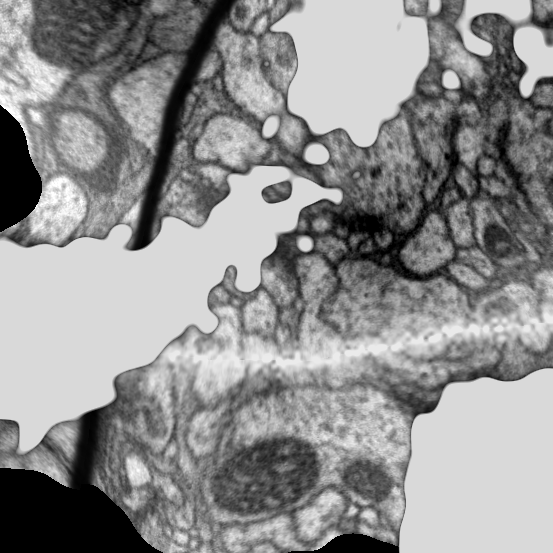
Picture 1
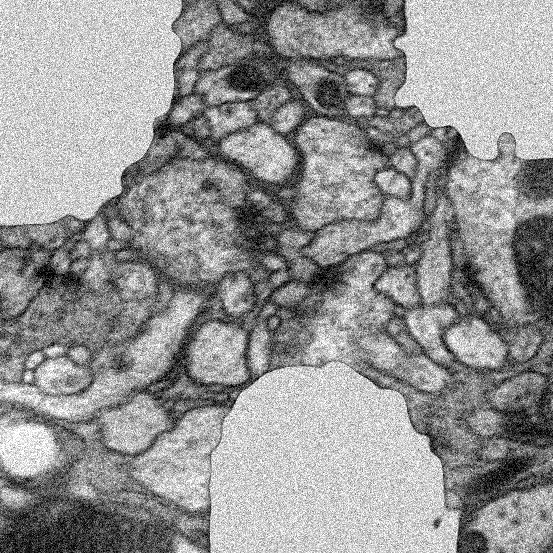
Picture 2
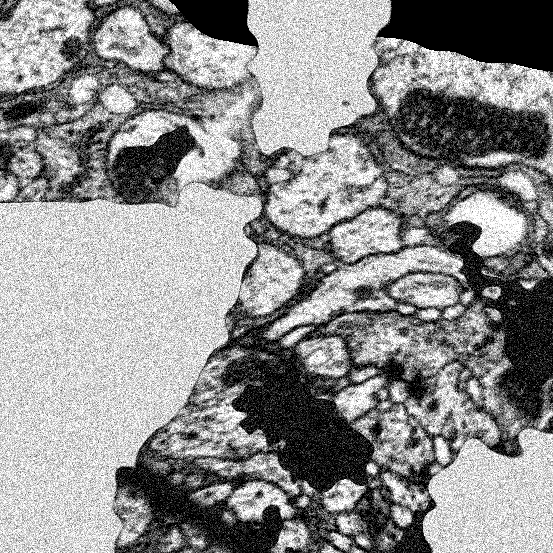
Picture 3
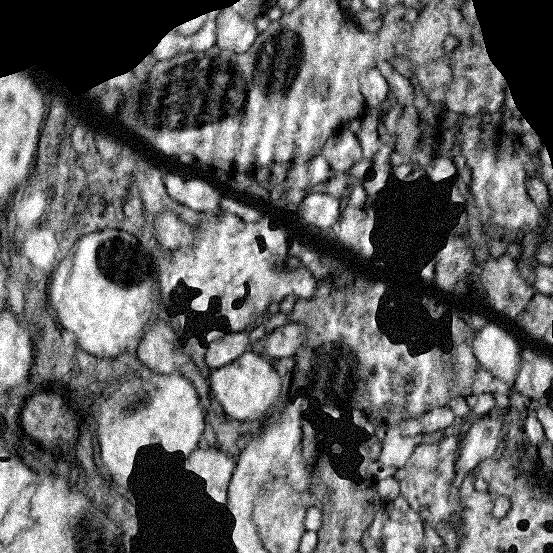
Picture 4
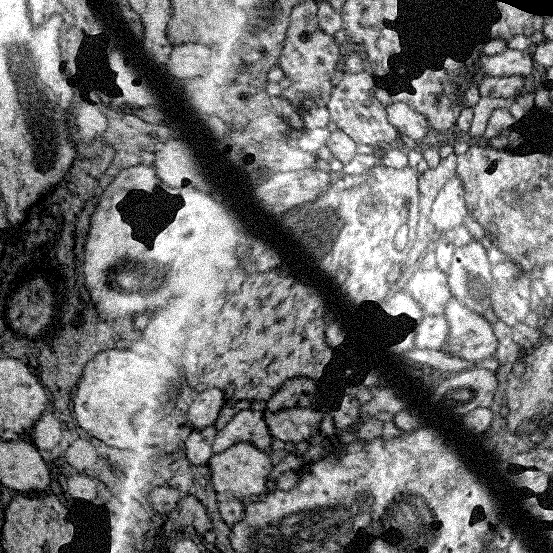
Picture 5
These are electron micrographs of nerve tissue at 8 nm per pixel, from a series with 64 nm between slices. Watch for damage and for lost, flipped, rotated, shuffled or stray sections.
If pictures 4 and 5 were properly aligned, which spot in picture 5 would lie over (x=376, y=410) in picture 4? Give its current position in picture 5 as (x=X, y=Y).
(x=340, y=191)

